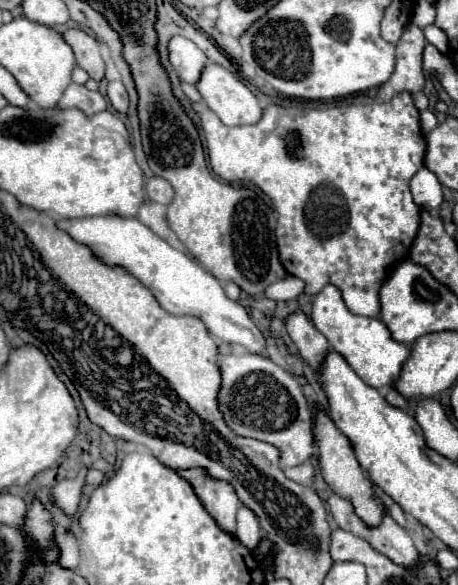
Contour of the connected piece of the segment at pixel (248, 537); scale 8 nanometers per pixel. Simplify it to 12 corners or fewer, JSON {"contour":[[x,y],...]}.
{"contour":[[240,505],[236,537],[248,549],[260,541],[258,517]]}

